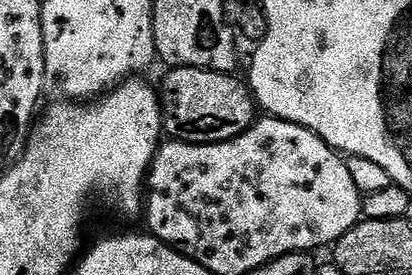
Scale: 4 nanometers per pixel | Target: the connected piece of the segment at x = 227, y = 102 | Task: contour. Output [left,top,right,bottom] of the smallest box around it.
[159,67,259,143]

